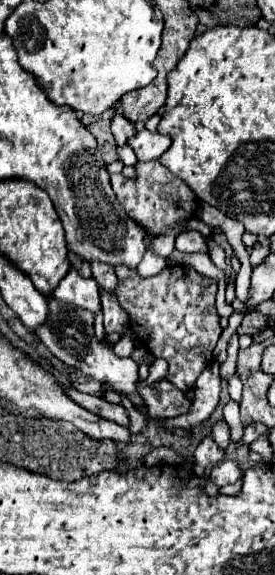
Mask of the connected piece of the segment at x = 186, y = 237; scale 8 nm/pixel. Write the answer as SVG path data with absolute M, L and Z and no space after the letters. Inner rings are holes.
M184 230L176 236L176 250L184 254L194 254L194 252L210 252L206 238L200 232L194 230Z

